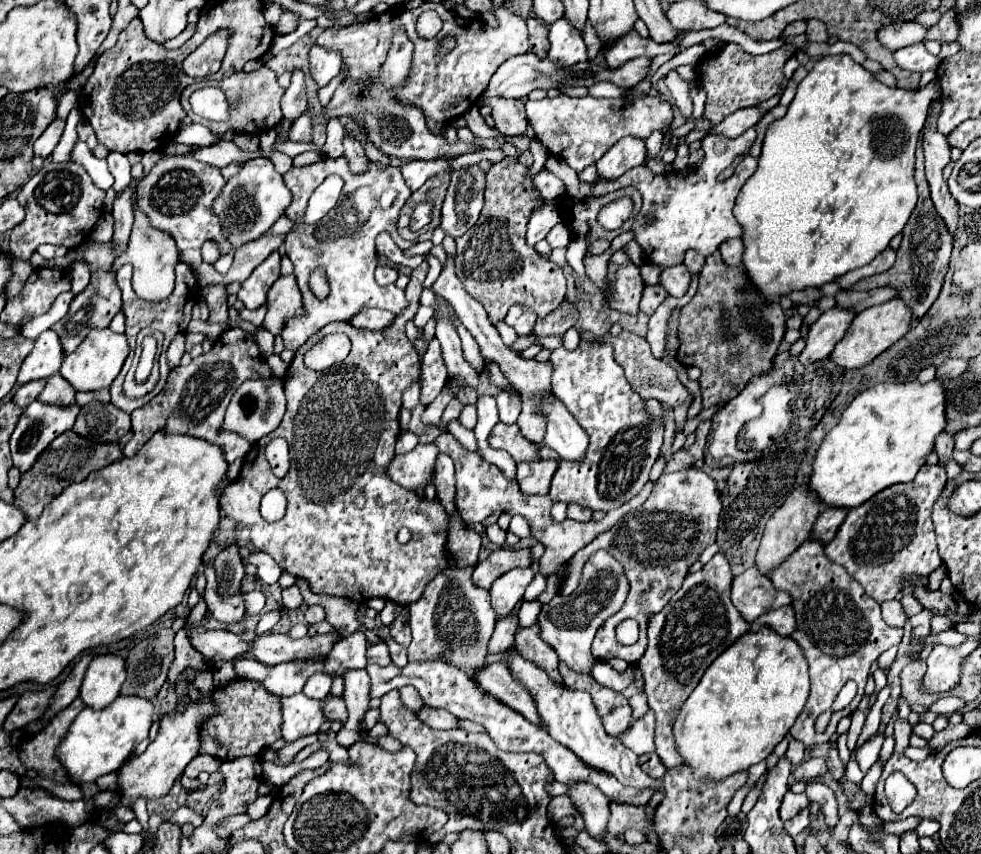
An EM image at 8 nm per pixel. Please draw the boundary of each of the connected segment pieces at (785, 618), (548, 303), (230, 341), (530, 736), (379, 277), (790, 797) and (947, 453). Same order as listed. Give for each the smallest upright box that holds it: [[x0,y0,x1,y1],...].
[[750,606,796,636],[456,156,566,322],[124,328,272,464],[366,662,654,804],[376,266,398,286],[780,792,810,822],[934,432,954,464]]

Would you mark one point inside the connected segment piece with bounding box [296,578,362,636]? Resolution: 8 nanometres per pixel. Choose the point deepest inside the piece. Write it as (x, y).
(341, 613)

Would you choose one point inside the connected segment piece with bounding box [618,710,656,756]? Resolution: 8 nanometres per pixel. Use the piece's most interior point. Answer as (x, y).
(639, 737)

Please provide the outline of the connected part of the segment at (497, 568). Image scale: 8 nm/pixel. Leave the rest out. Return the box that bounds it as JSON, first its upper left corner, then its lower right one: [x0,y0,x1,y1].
[472,548,530,588]

